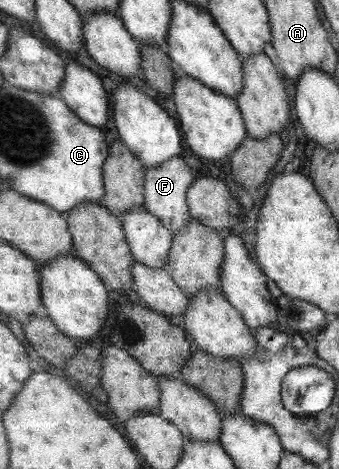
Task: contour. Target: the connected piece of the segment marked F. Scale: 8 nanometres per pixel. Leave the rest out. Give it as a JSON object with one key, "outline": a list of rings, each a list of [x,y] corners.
{"outline":[[[172,156],[160,162],[158,166],[150,166],[143,173],[143,209],[160,220],[160,224],[173,233],[184,228],[191,219],[190,211],[187,209],[186,194],[192,183],[192,173],[180,156]]]}

